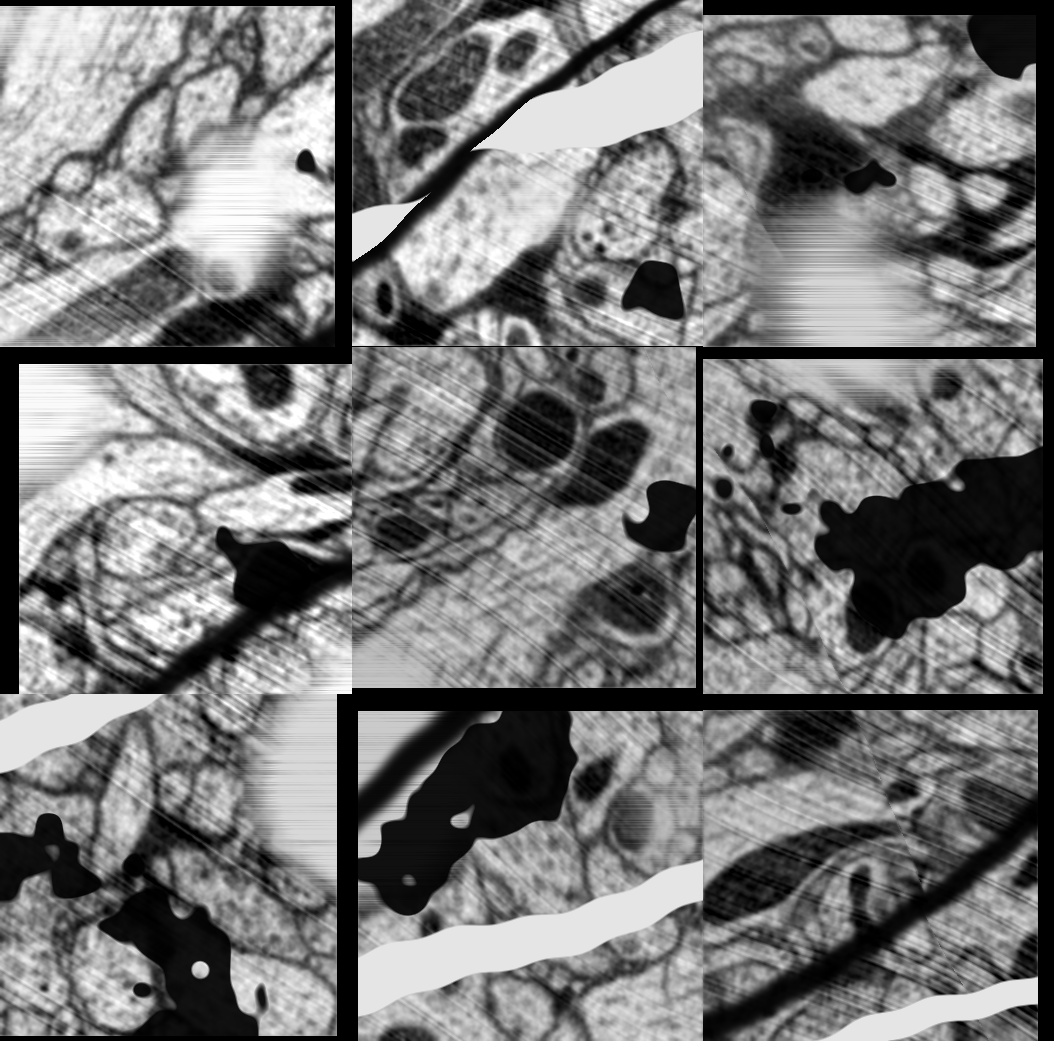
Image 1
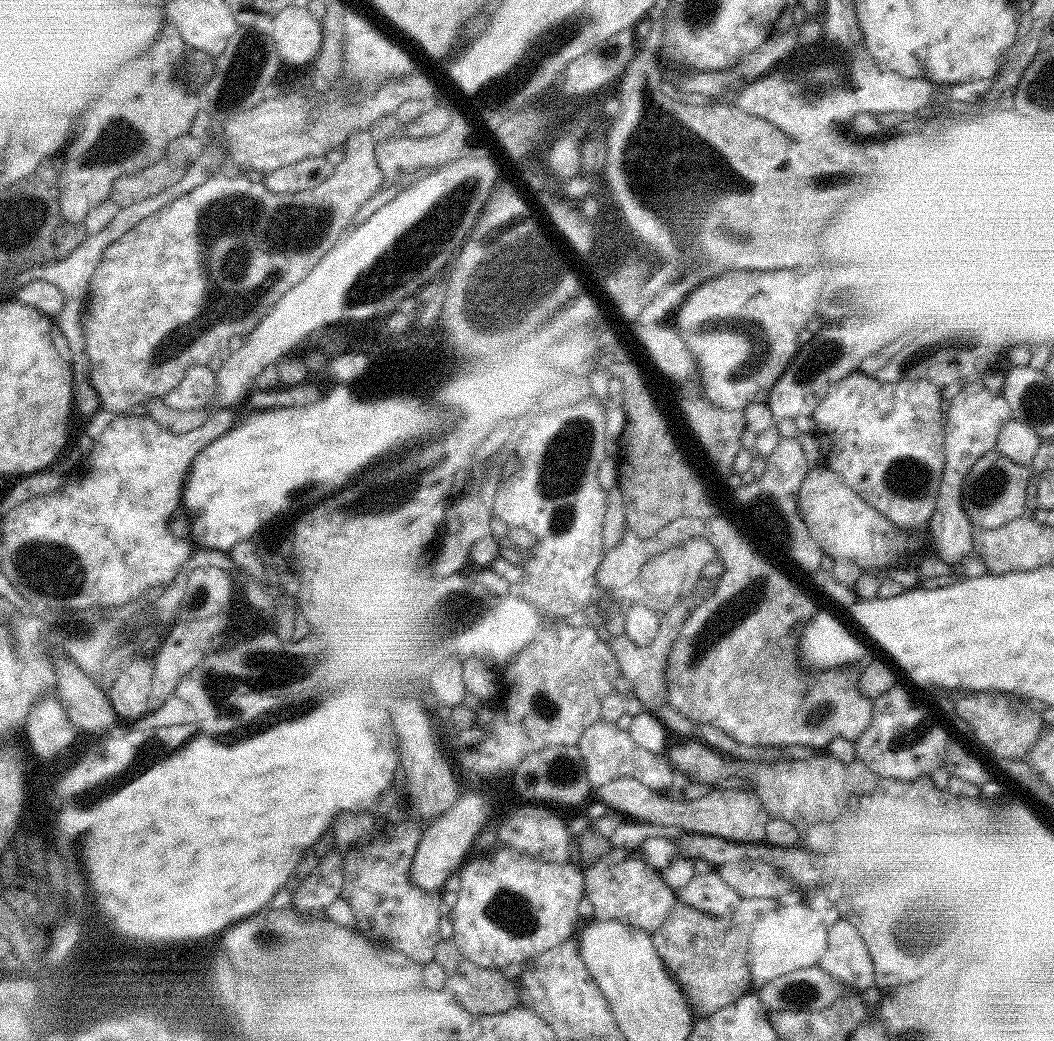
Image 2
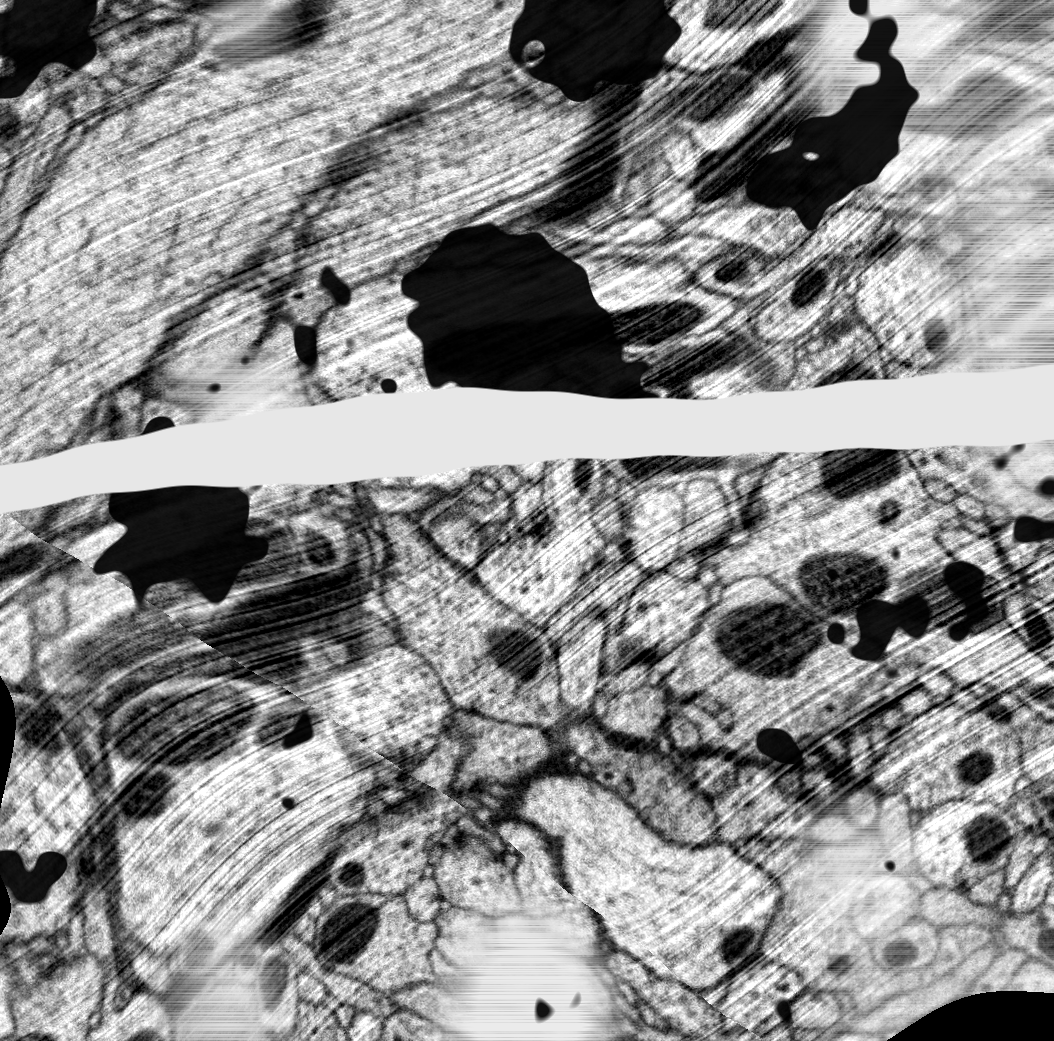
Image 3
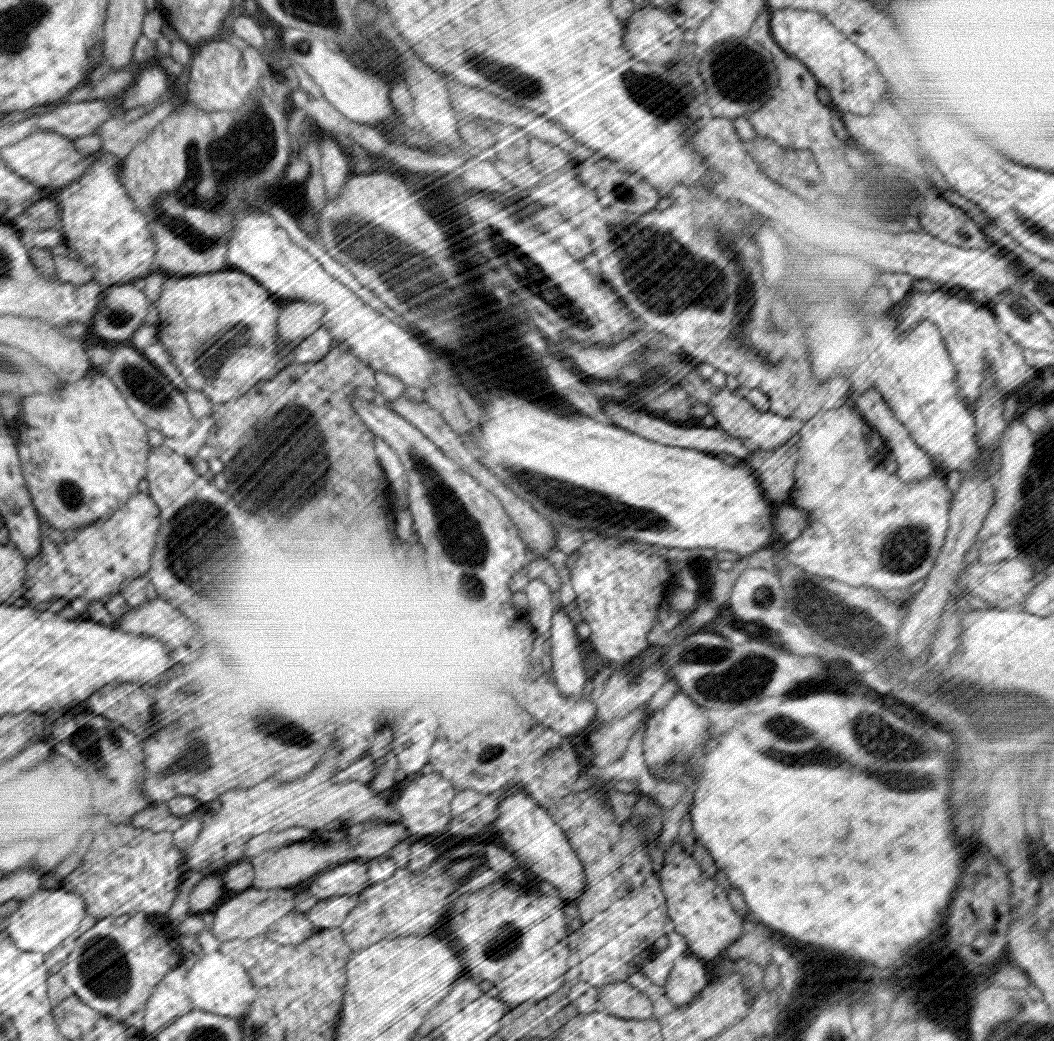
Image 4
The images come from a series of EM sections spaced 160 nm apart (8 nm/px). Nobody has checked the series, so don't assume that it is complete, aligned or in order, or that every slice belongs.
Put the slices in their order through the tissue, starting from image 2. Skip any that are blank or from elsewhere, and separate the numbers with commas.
2, 4, 1, 3

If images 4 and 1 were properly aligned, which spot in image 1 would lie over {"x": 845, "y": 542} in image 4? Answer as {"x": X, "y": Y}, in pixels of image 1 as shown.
{"x": 128, "y": 218}

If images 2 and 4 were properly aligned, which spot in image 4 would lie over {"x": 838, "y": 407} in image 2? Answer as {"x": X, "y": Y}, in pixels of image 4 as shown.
{"x": 114, "y": 421}

